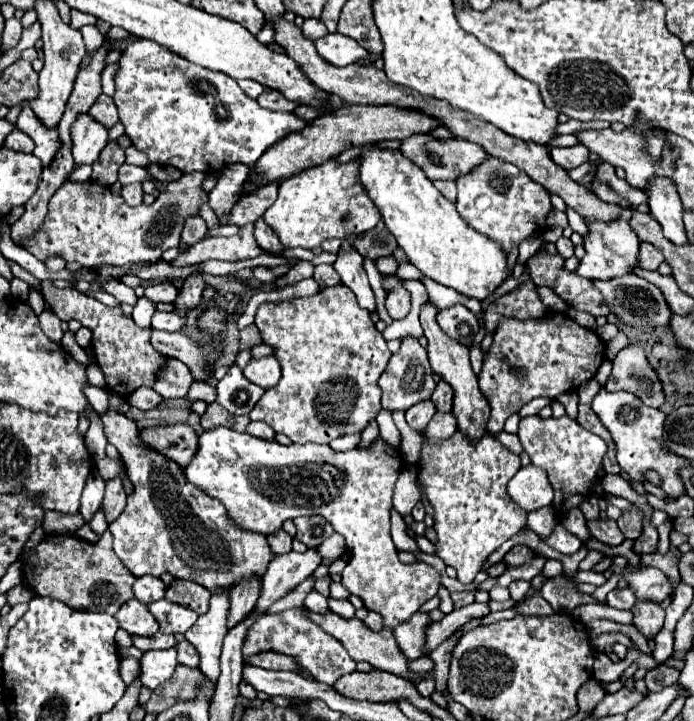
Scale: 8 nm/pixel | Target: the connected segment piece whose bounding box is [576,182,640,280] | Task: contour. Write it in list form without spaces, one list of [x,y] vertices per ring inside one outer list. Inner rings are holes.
[[[592,182],[592,190],[596,192],[596,196],[600,196],[602,200],[606,202],[614,202],[614,204],[620,204],[624,210],[622,210],[622,216],[614,222],[608,222],[608,224],[602,224],[602,222],[588,222],[588,228],[590,228],[590,234],[586,236],[584,240],[584,248],[586,248],[586,256],[580,260],[580,266],[576,270],[578,276],[582,278],[588,278],[588,280],[608,280],[608,278],[616,278],[616,276],[624,276],[628,274],[634,266],[636,266],[636,260],[638,260],[638,238],[636,234],[632,232],[632,228],[628,226],[628,218],[630,218],[630,204],[626,200],[622,200],[616,192],[612,192],[606,184],[596,184]]]

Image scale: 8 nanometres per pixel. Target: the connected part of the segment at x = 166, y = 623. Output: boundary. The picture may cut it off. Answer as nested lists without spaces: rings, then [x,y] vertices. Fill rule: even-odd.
[[[168,600],[152,602],[148,604],[148,610],[158,620],[162,634],[178,634],[178,632],[184,634],[188,628],[192,628],[192,624],[198,618],[196,612],[178,604],[170,604]]]

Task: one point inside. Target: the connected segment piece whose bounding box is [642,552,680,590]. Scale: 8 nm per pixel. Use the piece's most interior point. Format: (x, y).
(668, 563)

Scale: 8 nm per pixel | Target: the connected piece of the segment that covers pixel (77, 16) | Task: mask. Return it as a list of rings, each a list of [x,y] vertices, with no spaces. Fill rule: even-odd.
[[[72,10],[72,20],[70,20],[70,26],[78,30],[78,28],[82,28],[84,24],[94,24],[94,16],[90,16],[90,14],[82,14],[82,12]]]

